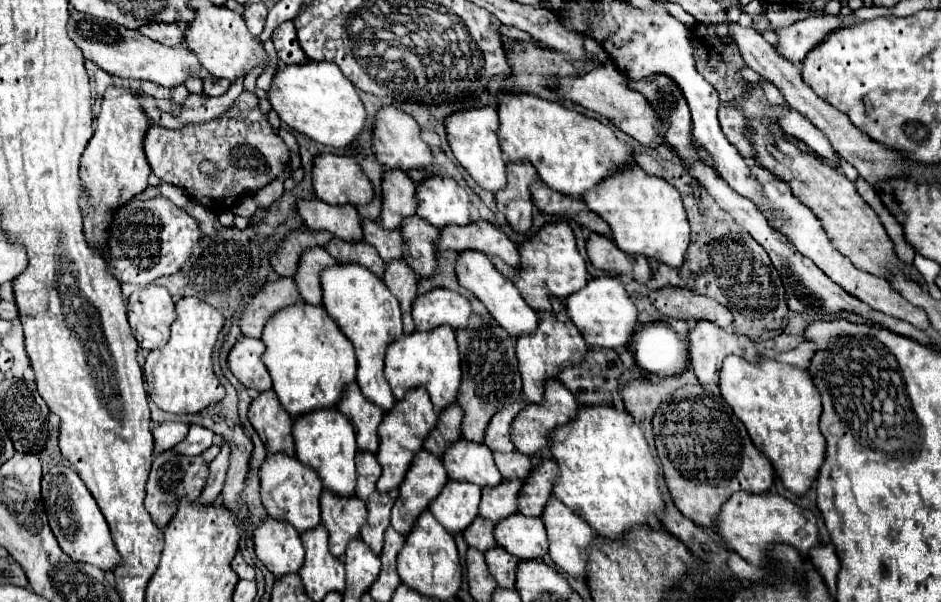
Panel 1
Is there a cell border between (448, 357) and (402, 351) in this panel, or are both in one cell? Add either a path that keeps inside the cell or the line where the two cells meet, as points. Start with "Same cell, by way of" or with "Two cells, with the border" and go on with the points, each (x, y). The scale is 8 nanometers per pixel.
Same cell, by way of (424, 358)

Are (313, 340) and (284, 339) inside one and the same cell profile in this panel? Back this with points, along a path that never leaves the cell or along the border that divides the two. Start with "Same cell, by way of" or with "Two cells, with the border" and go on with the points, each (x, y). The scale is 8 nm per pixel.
Same cell, by way of (286, 341)

